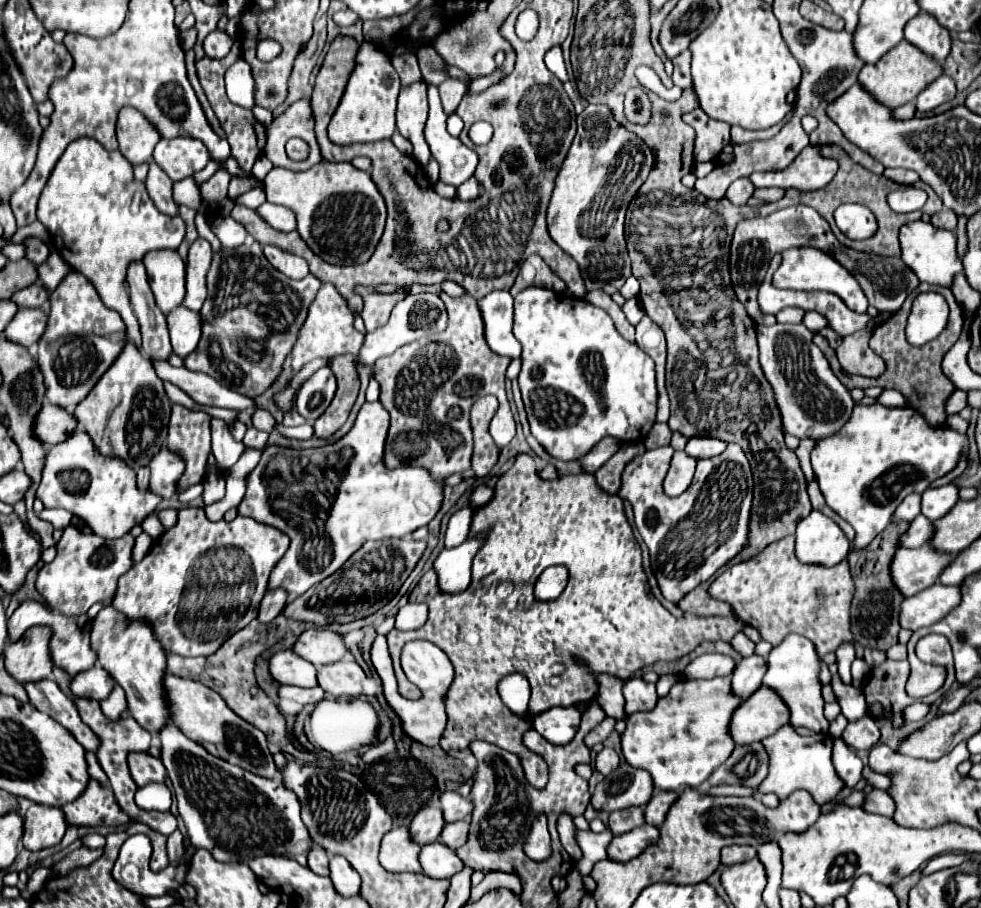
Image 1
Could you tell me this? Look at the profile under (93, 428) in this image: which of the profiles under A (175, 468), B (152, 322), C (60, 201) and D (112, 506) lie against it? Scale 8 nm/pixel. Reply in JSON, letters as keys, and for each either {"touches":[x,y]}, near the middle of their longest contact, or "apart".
{"A":{"touches":[155,455]},"B":{"touches":[144,354]},"C":{"touches":[134,345]},"D":{"touches":[103,454]}}

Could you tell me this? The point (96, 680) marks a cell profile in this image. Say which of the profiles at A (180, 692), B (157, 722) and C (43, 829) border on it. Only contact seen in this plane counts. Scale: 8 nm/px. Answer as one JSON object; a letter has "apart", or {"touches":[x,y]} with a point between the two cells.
{"A":"apart","B":{"touches":[106,671]},"C":"apart"}

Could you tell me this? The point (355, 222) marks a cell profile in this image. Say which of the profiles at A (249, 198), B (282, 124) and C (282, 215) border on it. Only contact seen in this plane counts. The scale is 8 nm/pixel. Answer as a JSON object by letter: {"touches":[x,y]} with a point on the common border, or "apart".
{"A":{"touches":[264,192]},"B":{"touches":[295,170]},"C":{"touches":[288,208]}}

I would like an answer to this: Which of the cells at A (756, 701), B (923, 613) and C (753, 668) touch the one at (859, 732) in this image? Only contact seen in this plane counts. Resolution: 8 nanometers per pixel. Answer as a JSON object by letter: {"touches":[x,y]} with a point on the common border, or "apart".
{"A":"apart","B":"apart","C":"apart"}

